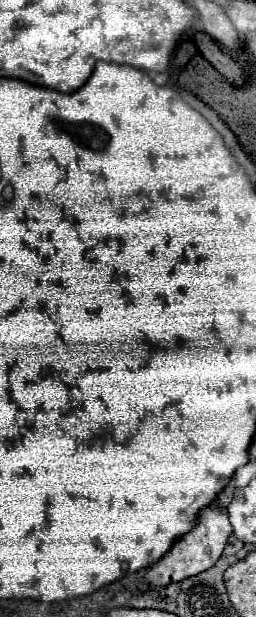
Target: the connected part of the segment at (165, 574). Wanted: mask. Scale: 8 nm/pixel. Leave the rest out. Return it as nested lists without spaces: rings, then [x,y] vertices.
[[[208,504],[206,508],[200,510],[198,514],[198,520],[196,524],[190,528],[190,532],[182,534],[174,544],[172,548],[154,564],[150,566],[148,570],[144,570],[142,574],[142,580],[146,584],[154,584],[154,586],[166,586],[170,582],[178,582],[178,580],[184,580],[188,576],[194,576],[210,566],[214,566],[214,562],[220,558],[228,538],[232,534],[232,524],[228,520],[228,512],[226,508],[220,508],[218,504]]]

